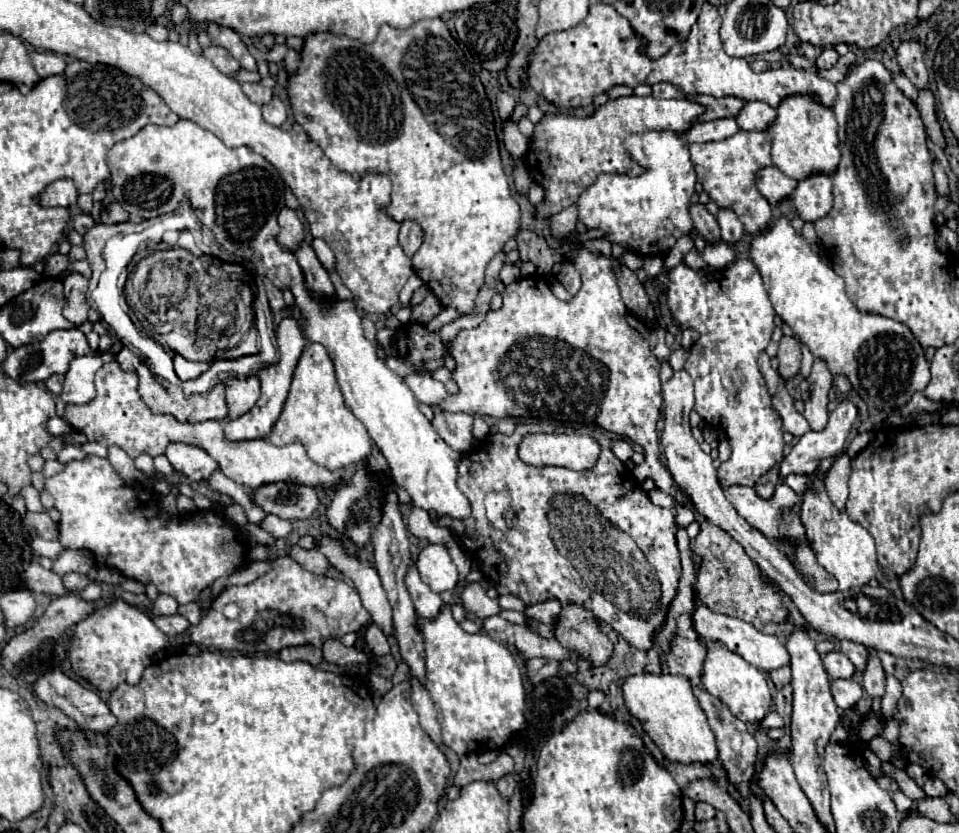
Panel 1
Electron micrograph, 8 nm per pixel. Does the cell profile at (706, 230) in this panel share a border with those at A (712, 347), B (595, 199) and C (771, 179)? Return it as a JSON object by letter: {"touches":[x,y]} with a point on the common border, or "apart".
{"A":"apart","B":{"touches":[691,217]},"C":"apart"}

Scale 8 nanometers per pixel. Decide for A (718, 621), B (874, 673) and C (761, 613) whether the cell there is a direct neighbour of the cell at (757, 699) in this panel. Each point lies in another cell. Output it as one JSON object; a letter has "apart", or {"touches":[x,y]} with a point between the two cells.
{"A":{"touches":[738,654]},"B":"apart","C":"apart"}

